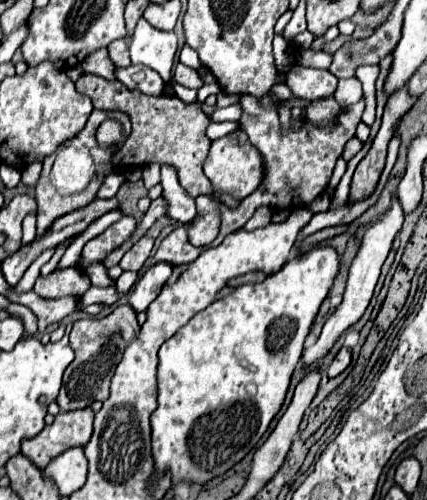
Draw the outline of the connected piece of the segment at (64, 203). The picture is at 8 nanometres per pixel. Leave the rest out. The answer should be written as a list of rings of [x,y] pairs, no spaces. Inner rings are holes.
[[[52,154],[44,160],[44,168],[42,168],[40,180],[36,184],[36,204],[38,204],[36,238],[44,236],[46,230],[50,228],[50,224],[54,224],[54,220],[58,220],[58,216],[64,216],[68,212],[74,212],[74,210],[90,204],[90,200],[96,198],[96,192],[104,182],[104,176],[96,176],[82,192],[72,194],[72,196],[60,196],[50,182],[50,168],[54,164],[54,158],[56,158],[56,154]]]

